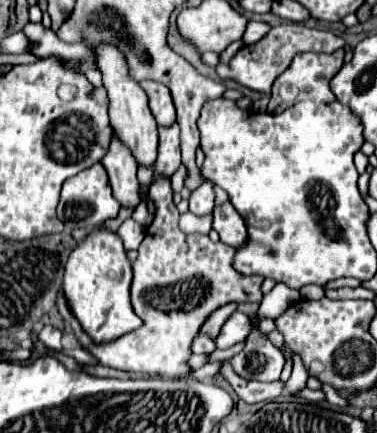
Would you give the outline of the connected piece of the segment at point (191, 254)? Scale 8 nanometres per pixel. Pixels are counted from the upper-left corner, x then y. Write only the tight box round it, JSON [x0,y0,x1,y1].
[57,178,263,378]

